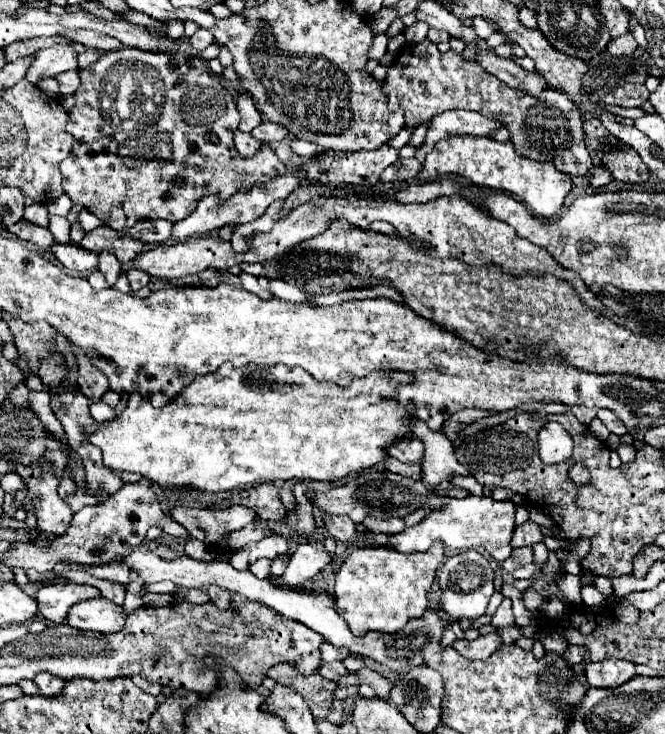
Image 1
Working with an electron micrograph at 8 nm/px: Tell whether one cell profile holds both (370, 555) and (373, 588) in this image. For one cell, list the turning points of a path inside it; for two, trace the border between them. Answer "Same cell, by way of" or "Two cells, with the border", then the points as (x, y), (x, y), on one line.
Same cell, by way of (371, 572)

